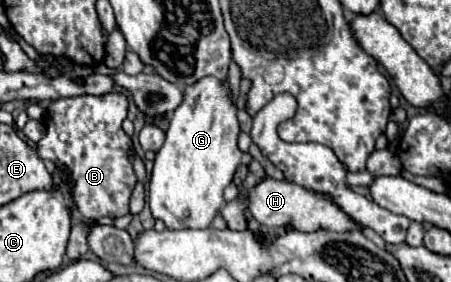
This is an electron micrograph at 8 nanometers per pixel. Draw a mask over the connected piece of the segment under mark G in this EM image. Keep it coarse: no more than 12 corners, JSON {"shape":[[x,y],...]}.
{"shape":[[227,81],[185,89],[149,181],[167,229],[211,227],[239,163]]}

